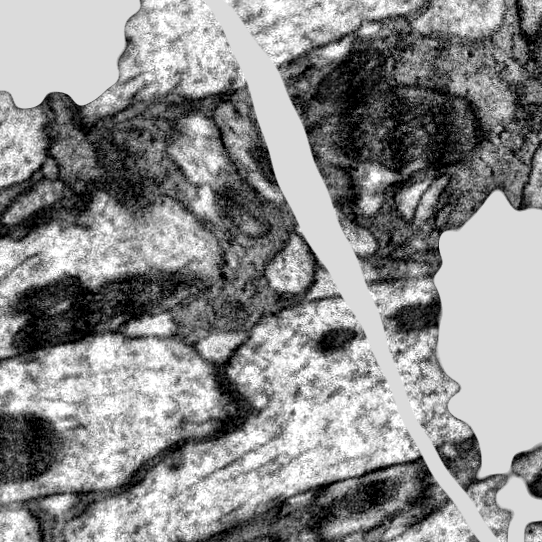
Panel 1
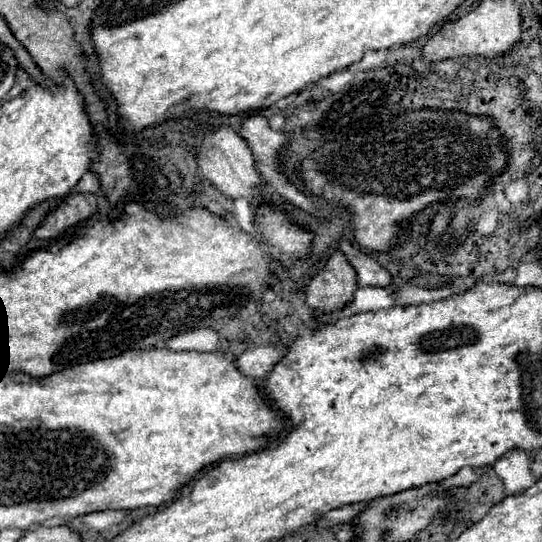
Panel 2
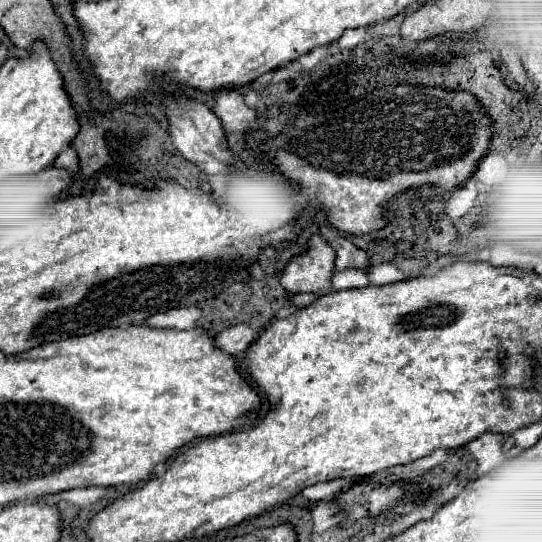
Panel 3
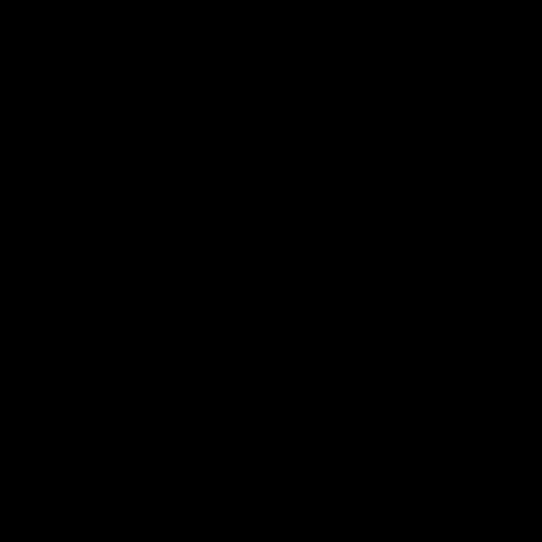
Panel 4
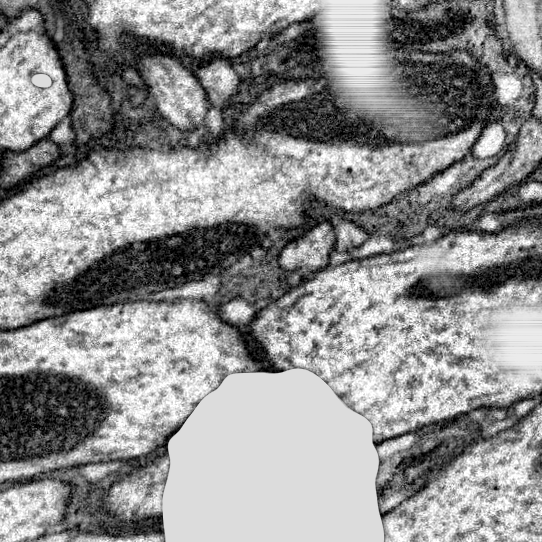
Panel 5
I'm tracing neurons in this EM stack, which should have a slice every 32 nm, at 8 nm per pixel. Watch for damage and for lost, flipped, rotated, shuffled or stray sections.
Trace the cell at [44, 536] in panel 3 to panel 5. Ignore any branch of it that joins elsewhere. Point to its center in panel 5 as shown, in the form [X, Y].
[24, 512]

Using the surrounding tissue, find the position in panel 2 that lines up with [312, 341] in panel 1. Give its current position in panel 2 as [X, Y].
[346, 358]

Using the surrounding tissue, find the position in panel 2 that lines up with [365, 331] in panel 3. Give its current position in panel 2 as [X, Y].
[390, 352]

